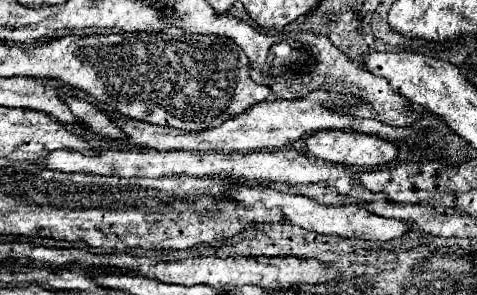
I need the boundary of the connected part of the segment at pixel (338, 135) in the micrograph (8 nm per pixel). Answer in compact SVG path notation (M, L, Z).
M319 130L311 134L307 150L319 160L345 166L383 166L397 158L393 142L345 130Z

